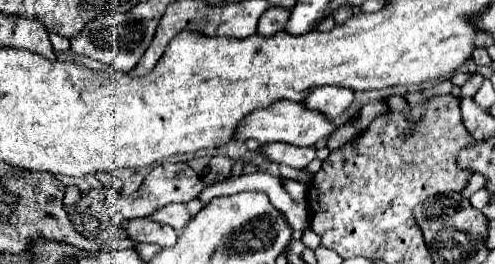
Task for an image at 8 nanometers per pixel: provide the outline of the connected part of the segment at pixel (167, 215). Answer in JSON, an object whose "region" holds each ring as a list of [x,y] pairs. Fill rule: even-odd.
{"region":[[[170,203],[170,205],[164,205],[162,209],[158,209],[158,213],[150,215],[148,219],[150,221],[158,221],[158,223],[166,223],[166,225],[172,225],[174,229],[180,231],[190,221],[190,213],[186,211],[184,205]]]}

